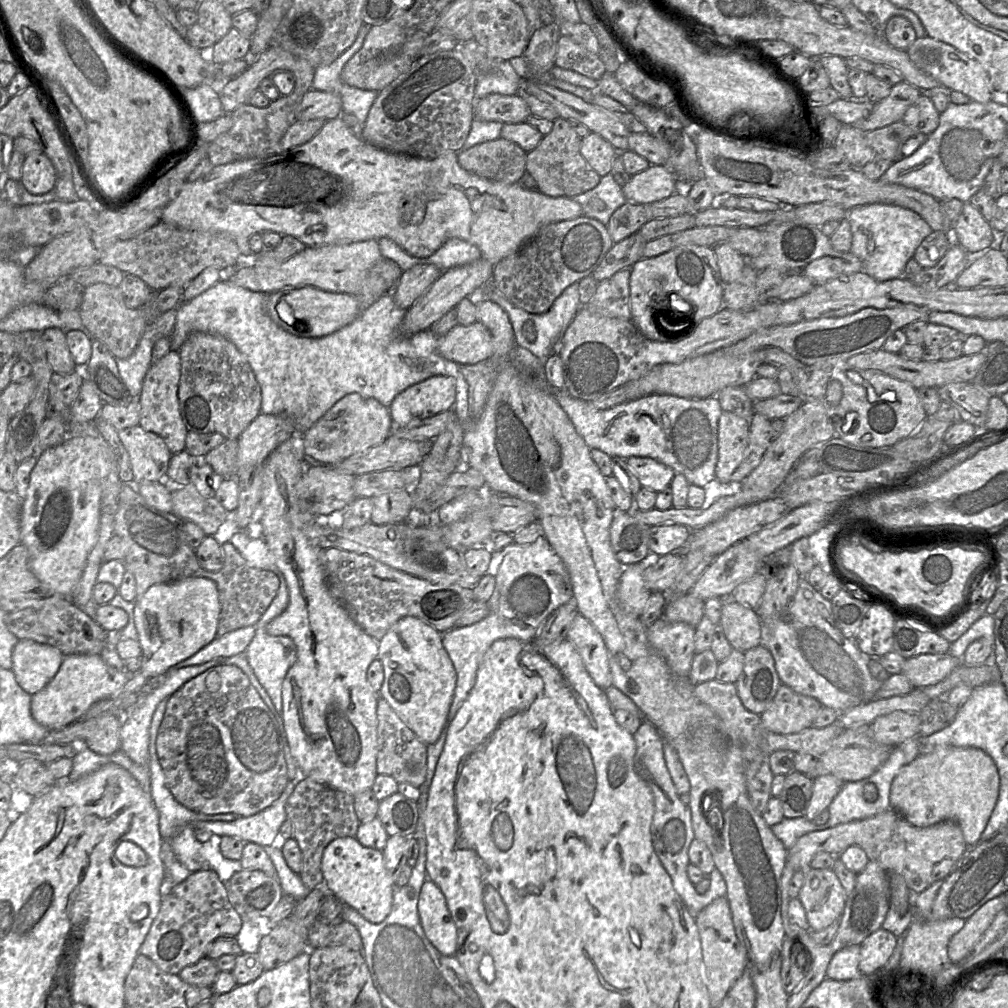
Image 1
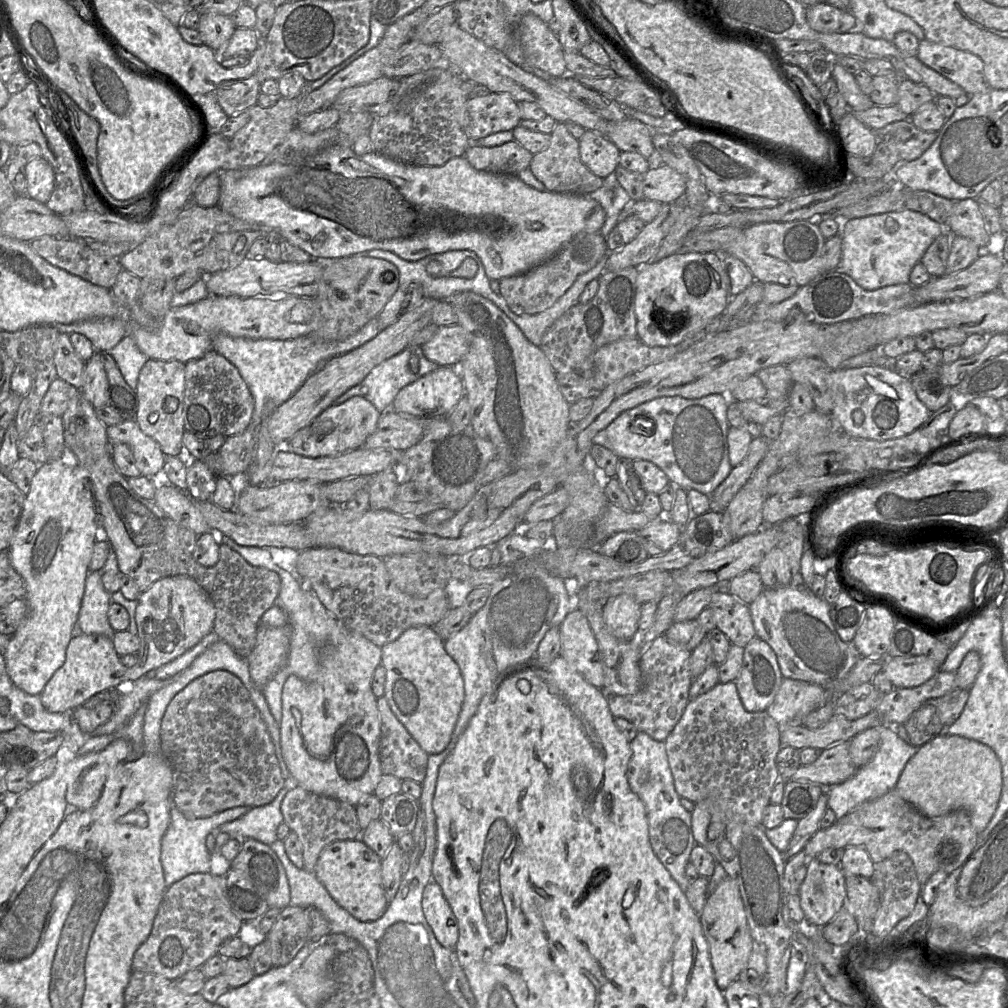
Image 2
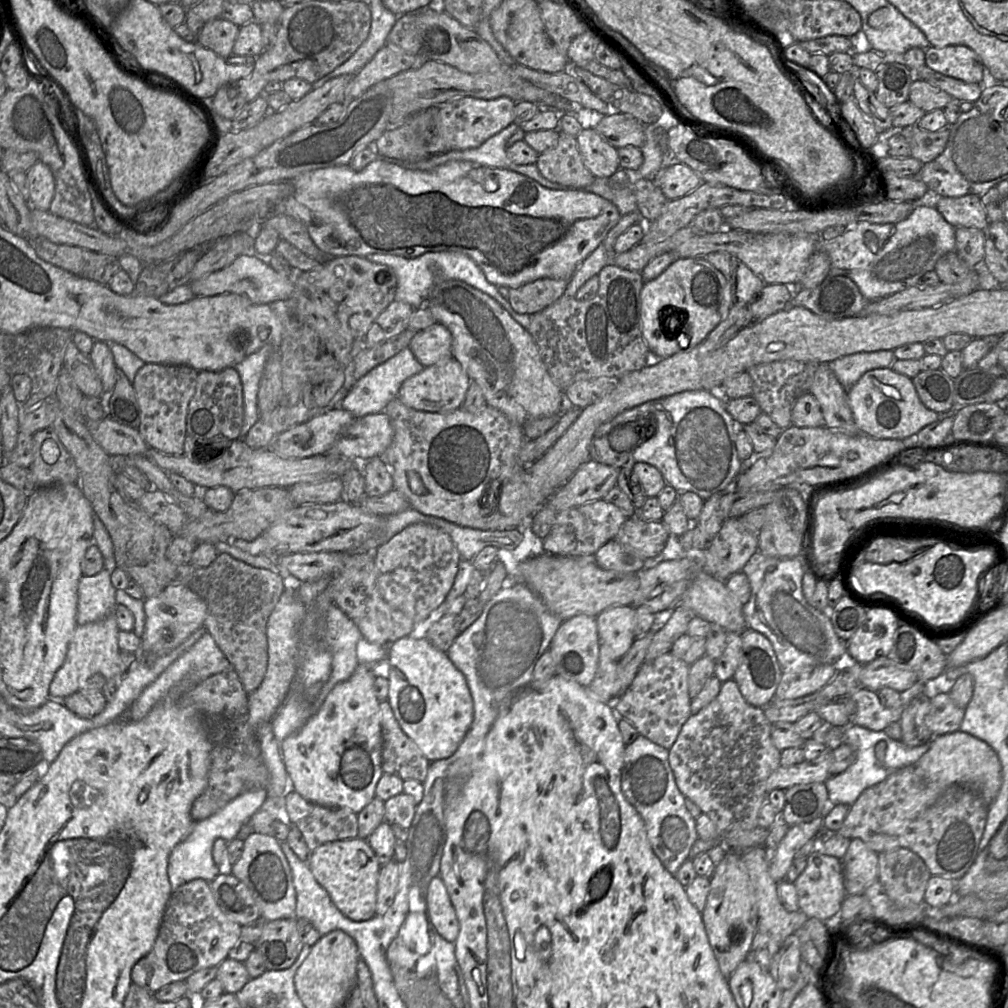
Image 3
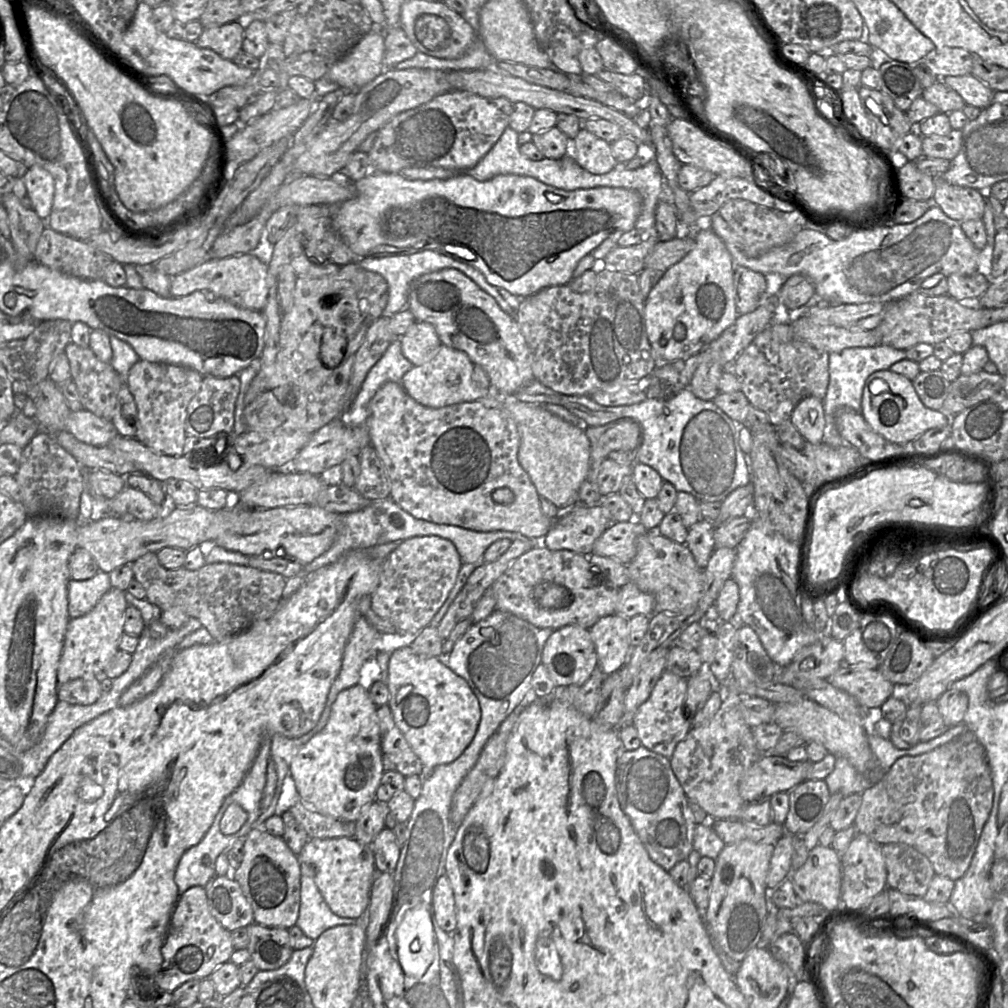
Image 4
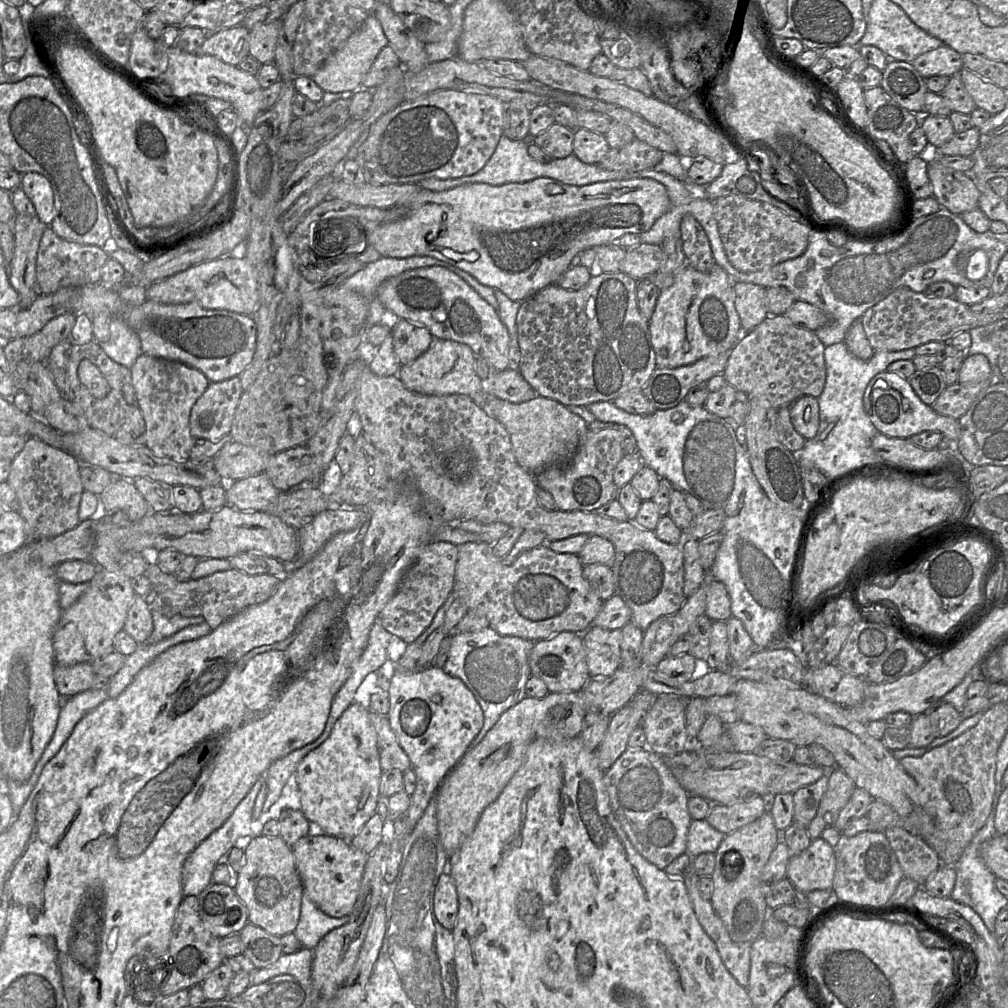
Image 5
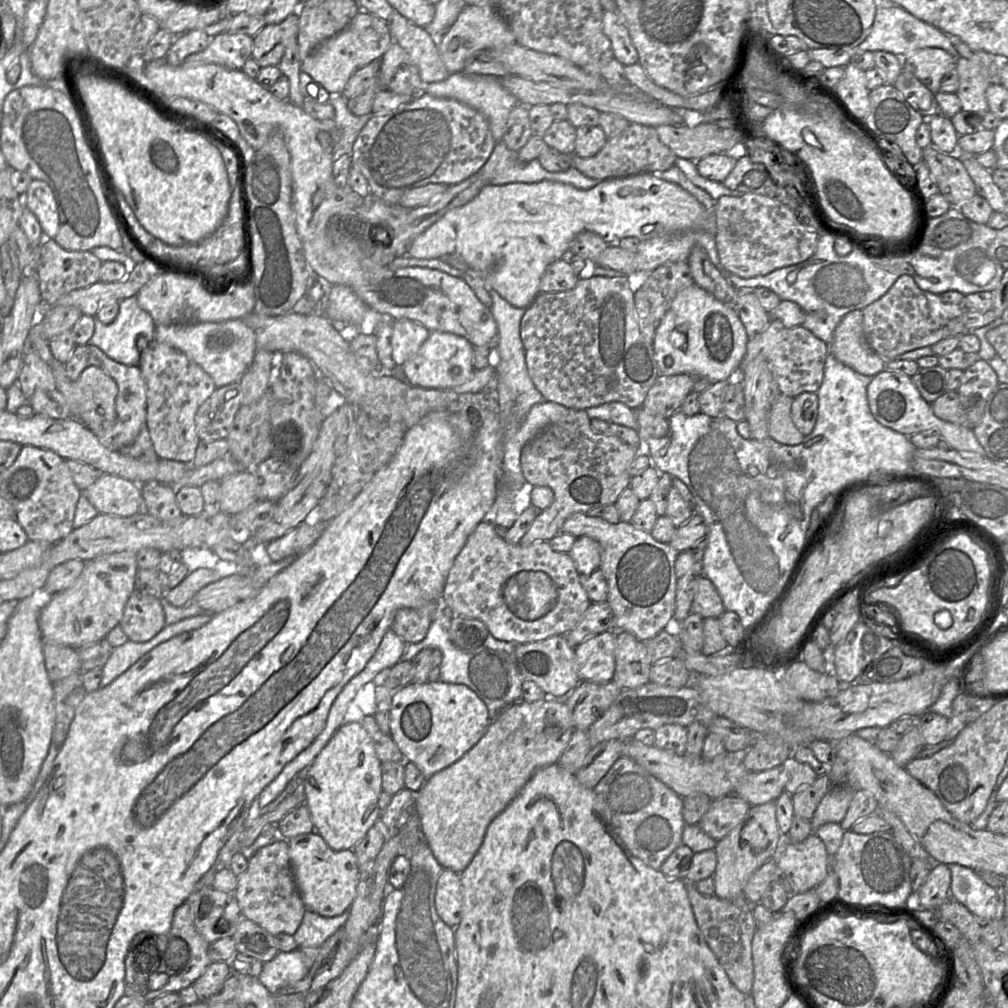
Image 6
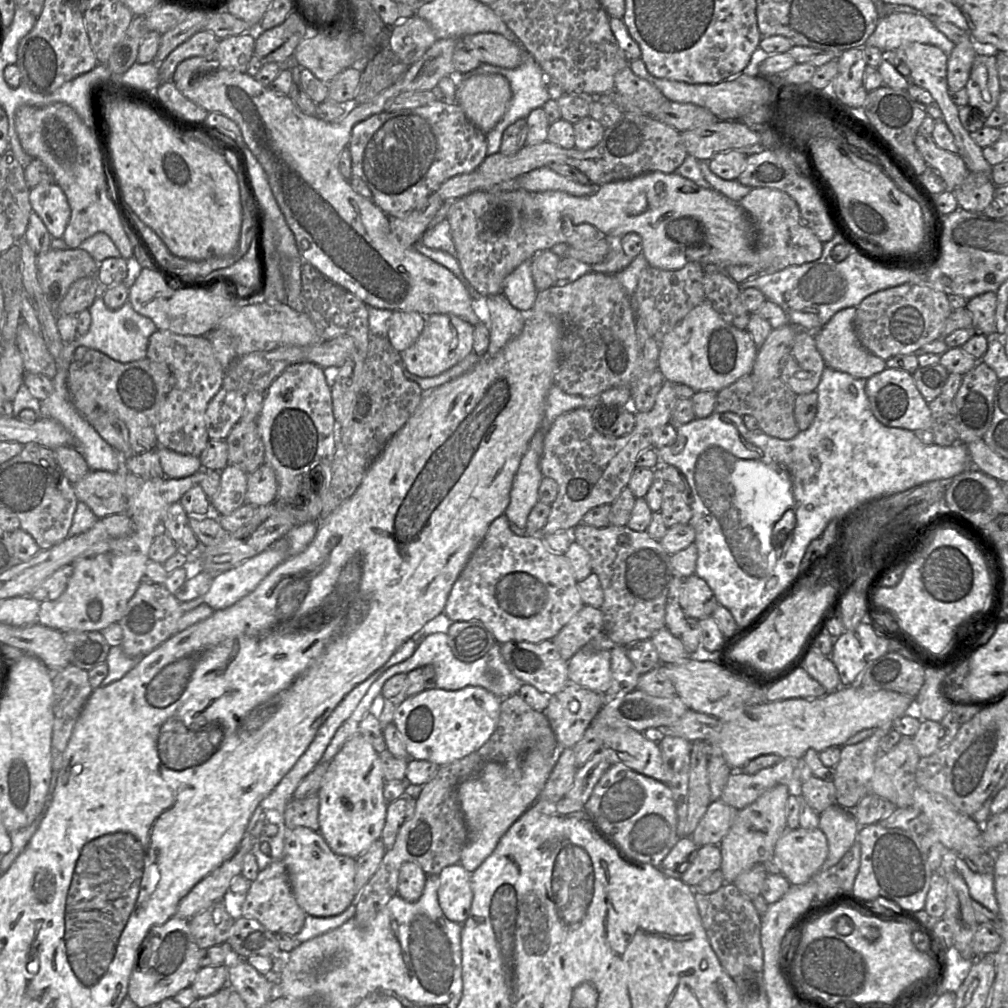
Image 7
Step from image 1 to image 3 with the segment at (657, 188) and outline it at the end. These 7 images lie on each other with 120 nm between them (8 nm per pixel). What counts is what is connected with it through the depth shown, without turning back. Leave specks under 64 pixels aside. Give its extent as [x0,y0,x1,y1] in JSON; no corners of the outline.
[653,160,703,201]

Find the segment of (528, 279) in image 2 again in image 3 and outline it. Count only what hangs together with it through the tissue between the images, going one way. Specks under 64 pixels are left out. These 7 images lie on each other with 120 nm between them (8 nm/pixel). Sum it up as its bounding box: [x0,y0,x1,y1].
[508,278,569,314]

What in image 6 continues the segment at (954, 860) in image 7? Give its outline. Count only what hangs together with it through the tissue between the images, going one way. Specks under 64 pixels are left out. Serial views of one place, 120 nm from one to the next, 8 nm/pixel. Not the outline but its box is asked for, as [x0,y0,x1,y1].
[949,864,1004,921]

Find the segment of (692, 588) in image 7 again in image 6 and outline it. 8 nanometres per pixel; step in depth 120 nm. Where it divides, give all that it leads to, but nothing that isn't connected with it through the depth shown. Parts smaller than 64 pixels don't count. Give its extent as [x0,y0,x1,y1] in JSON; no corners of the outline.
[691,575,726,618]

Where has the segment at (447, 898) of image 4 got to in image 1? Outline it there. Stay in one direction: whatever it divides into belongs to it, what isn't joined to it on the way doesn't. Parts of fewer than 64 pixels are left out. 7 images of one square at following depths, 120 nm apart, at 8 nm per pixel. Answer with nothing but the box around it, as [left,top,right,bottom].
[418,878,457,956]

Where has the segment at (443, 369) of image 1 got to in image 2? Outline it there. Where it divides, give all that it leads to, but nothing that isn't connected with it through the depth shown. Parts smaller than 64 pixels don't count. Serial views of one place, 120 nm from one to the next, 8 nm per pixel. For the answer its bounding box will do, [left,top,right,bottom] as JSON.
[212,317,440,443]

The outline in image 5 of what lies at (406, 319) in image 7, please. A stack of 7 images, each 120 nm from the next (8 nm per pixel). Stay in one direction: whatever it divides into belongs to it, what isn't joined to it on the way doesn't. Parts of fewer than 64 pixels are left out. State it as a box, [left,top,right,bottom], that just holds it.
[392,319,434,365]

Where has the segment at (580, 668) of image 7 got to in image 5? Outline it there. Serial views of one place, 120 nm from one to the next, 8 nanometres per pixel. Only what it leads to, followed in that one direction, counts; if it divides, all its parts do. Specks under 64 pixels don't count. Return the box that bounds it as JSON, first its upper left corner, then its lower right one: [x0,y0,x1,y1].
[583,626,621,678]

